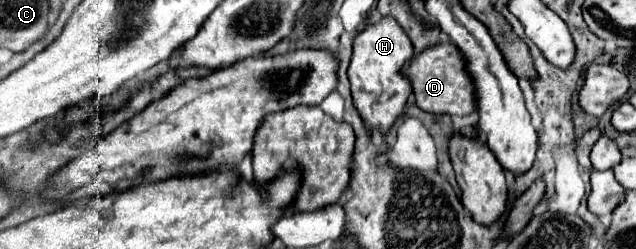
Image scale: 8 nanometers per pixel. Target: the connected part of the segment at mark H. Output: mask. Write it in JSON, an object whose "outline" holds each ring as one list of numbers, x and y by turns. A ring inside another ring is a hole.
{"outline":[[382,17,378,23,368,23,356,35,348,77,352,83,354,105,368,129,382,127,384,131,388,131,392,123,402,115,410,97,410,81,400,73,400,67,404,67,412,57,412,41,404,33,404,29,400,29,394,17]]}

